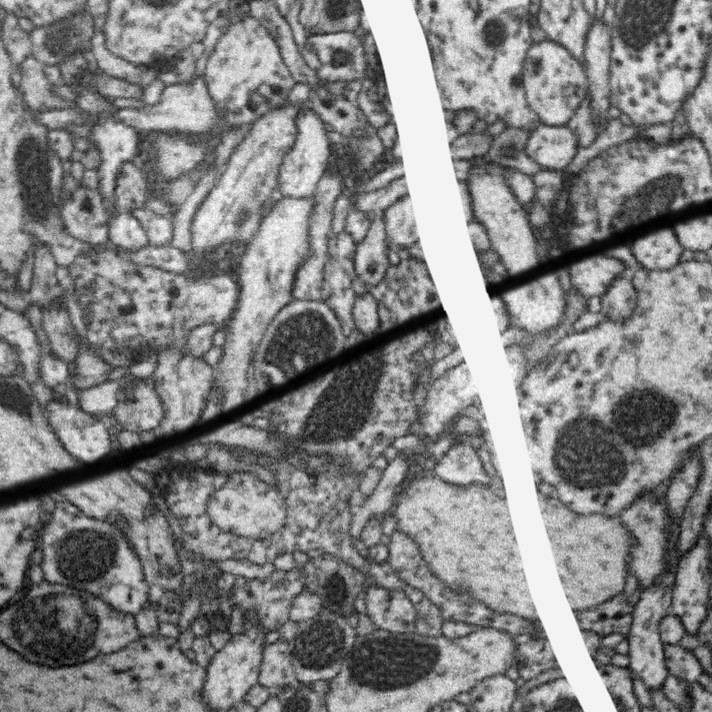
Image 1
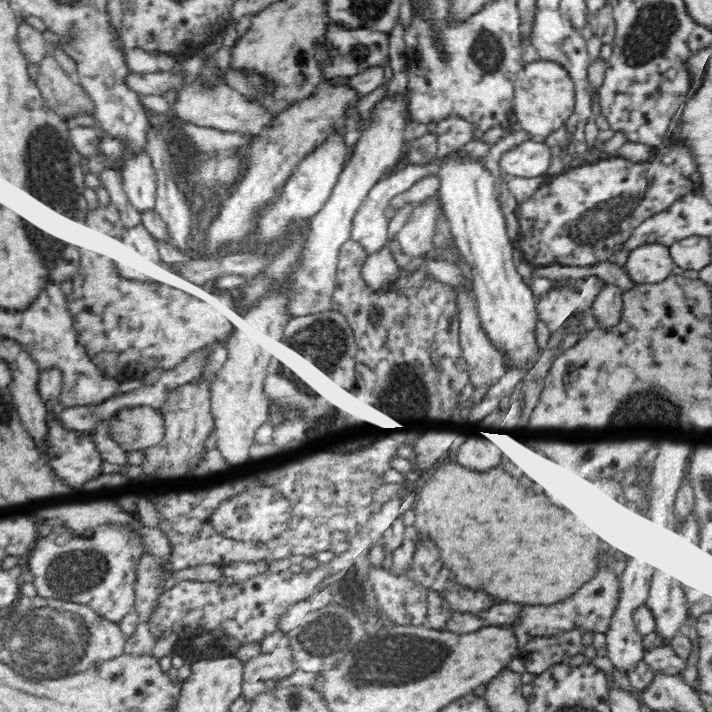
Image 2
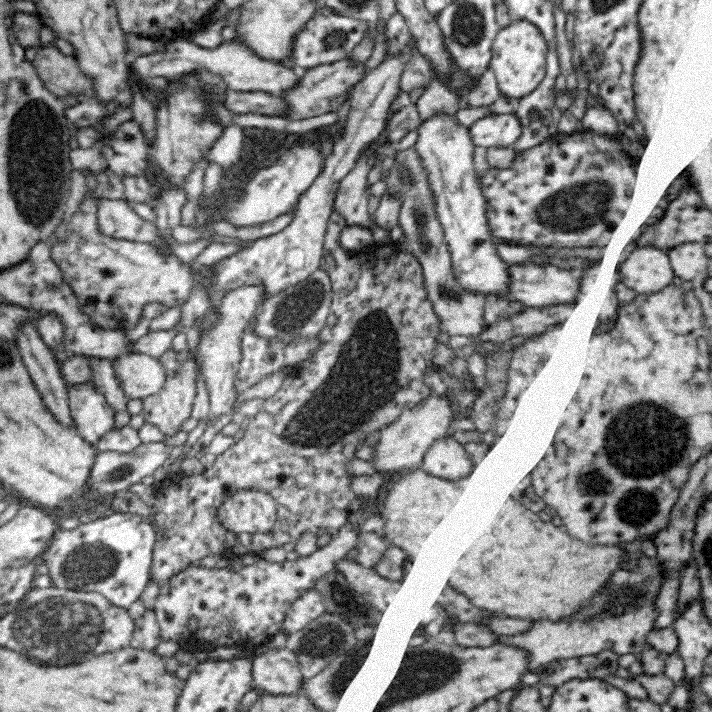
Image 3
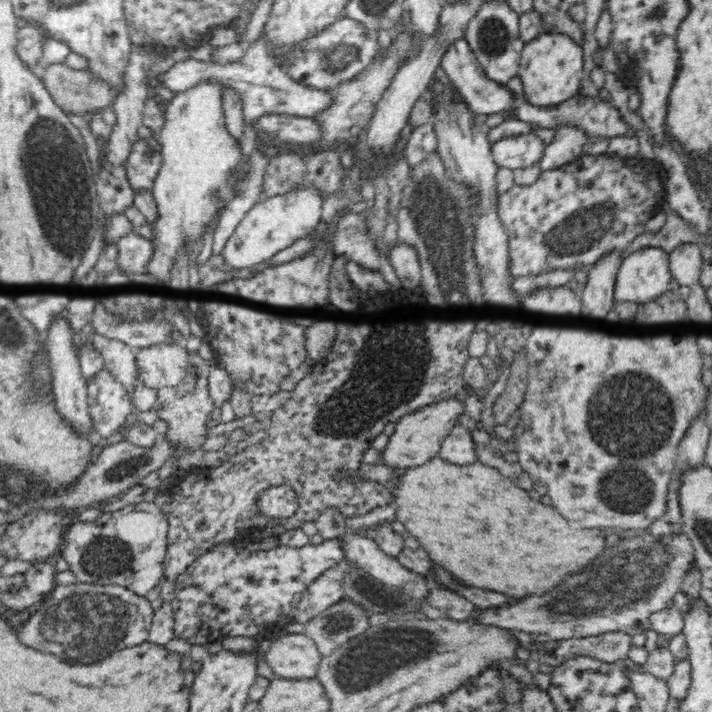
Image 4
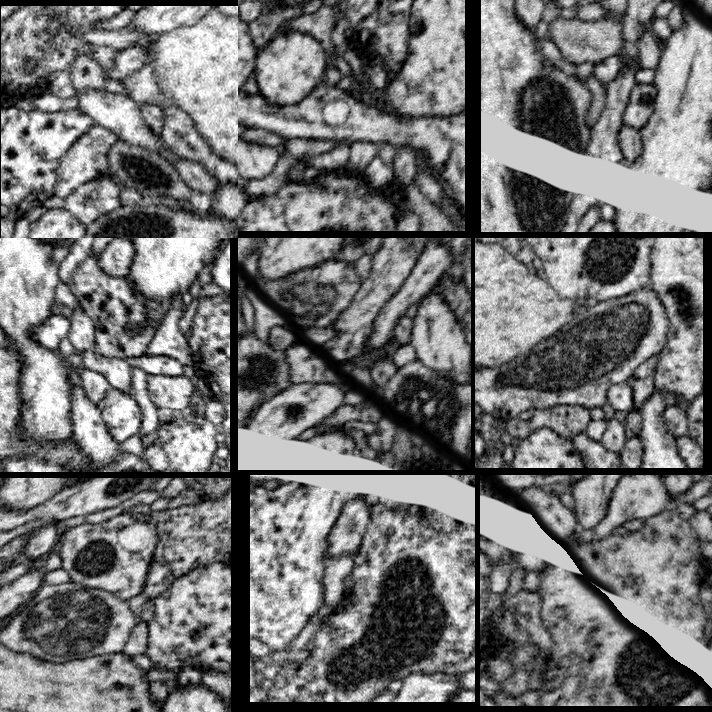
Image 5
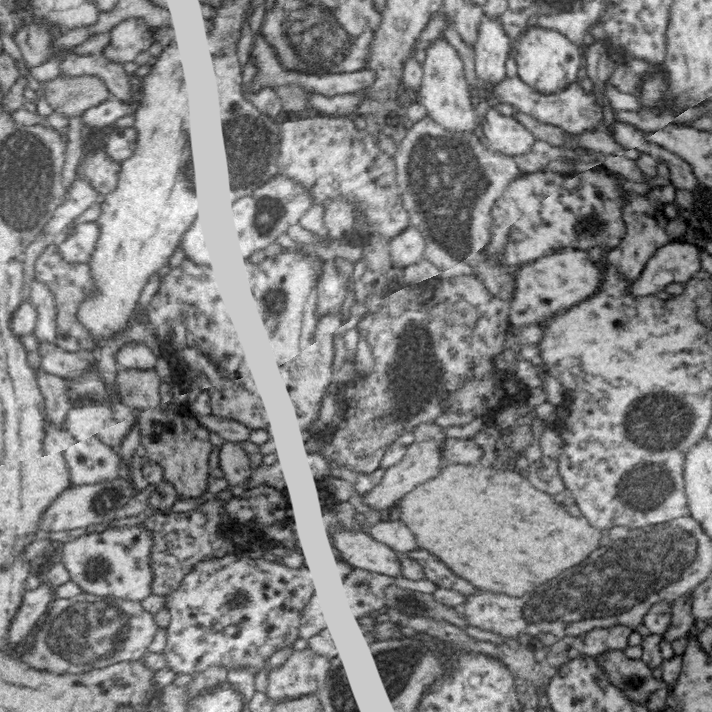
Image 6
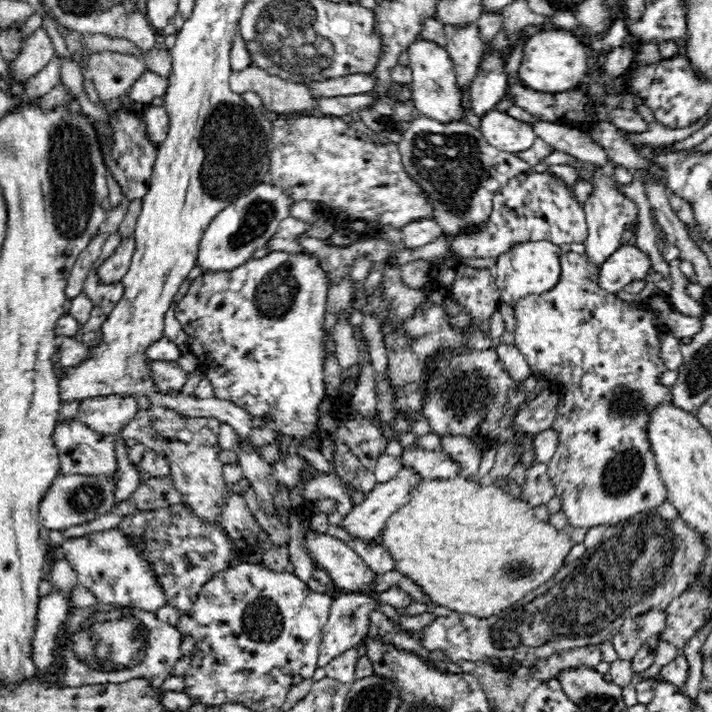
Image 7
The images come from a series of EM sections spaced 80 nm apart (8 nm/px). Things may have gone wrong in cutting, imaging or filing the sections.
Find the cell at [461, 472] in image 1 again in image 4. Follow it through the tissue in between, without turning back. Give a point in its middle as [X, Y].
[458, 448]

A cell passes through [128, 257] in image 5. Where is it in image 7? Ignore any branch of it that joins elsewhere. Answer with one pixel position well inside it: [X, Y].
[115, 269]

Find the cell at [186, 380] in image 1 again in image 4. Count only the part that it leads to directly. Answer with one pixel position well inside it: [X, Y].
[187, 409]

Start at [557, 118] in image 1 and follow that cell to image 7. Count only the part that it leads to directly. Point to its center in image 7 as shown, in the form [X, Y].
[555, 64]

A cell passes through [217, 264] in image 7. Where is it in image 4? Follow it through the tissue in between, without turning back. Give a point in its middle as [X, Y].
[271, 226]

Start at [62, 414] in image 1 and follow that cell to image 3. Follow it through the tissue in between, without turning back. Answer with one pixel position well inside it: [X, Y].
[93, 416]

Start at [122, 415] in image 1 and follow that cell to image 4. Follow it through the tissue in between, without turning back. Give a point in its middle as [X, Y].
[164, 365]

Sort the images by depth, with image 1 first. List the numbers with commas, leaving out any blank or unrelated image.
1, 2, 3, 4, 5, 6, 7

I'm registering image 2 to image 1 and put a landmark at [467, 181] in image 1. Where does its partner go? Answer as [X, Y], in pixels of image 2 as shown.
[445, 194]

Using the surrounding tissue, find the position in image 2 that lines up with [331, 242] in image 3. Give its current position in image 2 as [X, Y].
[345, 279]

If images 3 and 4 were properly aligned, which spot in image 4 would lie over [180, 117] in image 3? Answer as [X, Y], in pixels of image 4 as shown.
[191, 139]

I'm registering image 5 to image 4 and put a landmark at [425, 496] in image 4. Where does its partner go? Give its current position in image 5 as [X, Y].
[199, 56]

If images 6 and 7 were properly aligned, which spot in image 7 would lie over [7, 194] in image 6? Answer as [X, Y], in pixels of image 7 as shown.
[57, 200]

